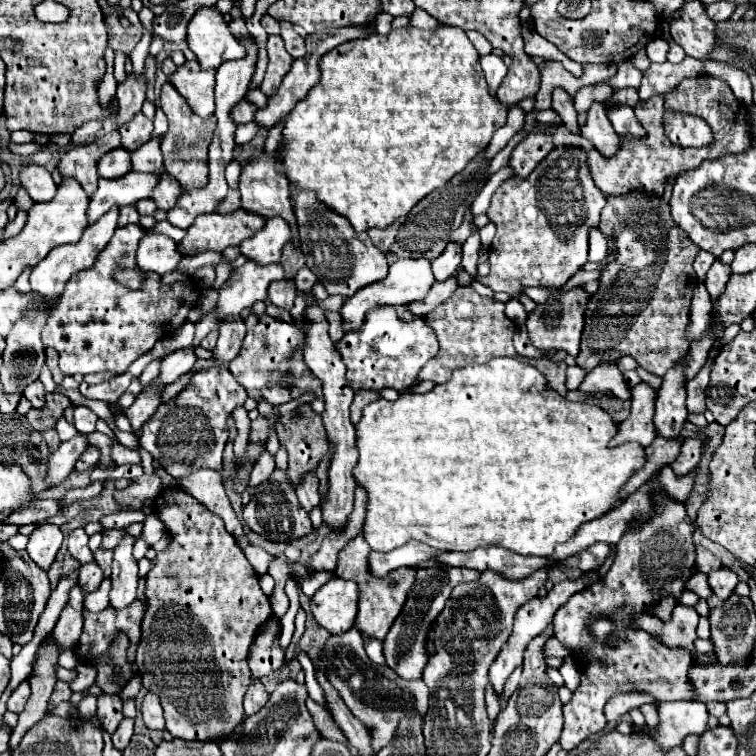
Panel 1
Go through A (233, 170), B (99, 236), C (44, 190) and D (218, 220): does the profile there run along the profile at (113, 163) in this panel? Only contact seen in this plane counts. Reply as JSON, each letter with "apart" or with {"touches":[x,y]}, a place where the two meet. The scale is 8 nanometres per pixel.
{"A":"apart","B":"apart","C":"apart","D":"apart"}

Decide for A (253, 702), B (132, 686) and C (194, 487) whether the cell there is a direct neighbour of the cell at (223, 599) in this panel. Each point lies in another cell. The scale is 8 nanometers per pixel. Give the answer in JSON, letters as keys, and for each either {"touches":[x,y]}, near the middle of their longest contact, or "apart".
{"A":{"touches":[248,686]},"B":{"touches":[141,676]},"C":{"touches":[210,511]}}

